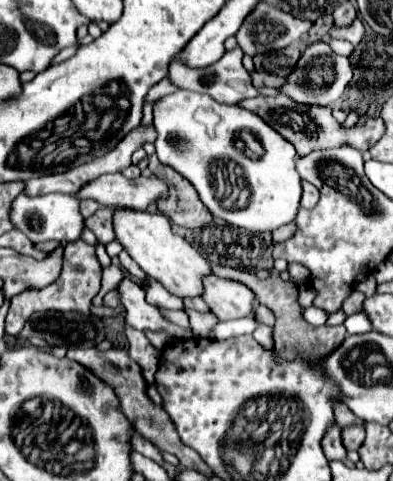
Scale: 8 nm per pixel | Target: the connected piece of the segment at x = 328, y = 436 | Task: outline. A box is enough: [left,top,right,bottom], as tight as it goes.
[321,423,347,461]

